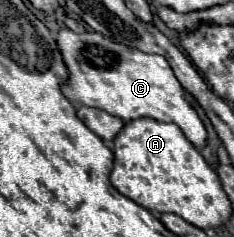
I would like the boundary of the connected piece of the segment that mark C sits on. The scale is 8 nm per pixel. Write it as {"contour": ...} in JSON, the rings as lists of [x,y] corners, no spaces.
{"contour":[[[62,28],[56,34],[56,44],[60,46],[60,54],[68,66],[68,80],[62,84],[62,94],[70,102],[102,108],[124,122],[142,116],[154,118],[158,122],[172,122],[196,148],[204,146],[206,128],[196,110],[186,102],[186,92],[182,90],[164,56],[144,54],[98,32],[76,34],[68,28]]]}

